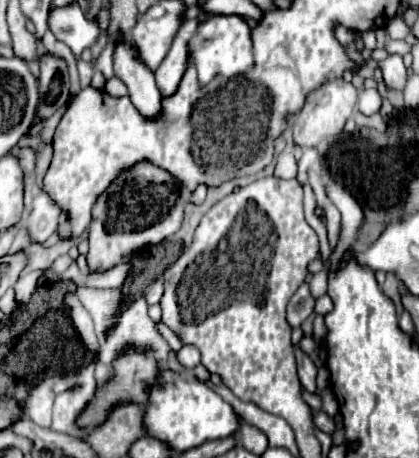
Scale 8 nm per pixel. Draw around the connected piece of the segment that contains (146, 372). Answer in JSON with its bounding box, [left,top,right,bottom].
[78,350,158,430]

